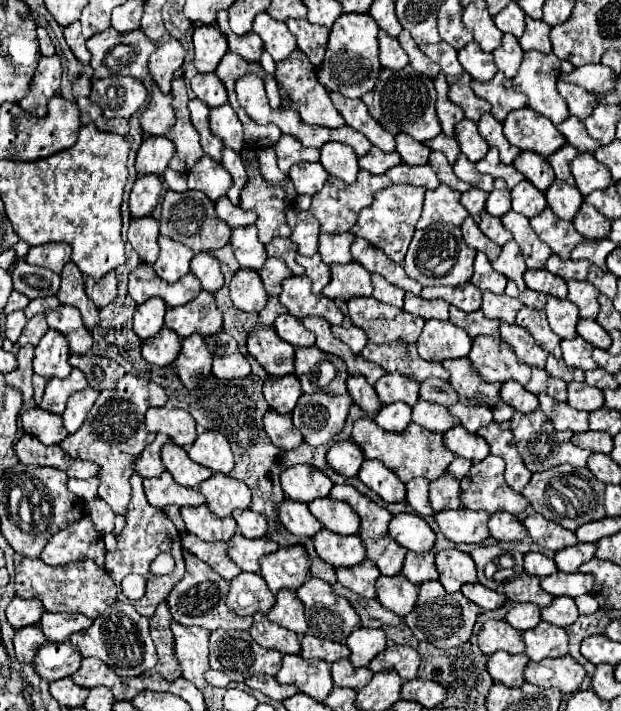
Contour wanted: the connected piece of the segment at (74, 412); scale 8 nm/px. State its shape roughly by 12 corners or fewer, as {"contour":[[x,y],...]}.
{"contour":[[85,387],[69,397],[63,411],[69,433],[81,427],[97,395]]}

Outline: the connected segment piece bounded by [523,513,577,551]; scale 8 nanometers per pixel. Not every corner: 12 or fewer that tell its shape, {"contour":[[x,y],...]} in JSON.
{"contour":[[539,513],[523,521],[533,543],[559,551],[577,543],[573,531]]}

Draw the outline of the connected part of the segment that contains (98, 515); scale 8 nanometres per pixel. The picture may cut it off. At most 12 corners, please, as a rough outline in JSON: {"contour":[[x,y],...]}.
{"contour":[[103,499],[87,503],[99,533],[113,531],[113,511]]}

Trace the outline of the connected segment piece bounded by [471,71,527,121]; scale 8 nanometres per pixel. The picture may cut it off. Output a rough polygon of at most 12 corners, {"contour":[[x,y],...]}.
{"contour":[[501,71],[487,83],[471,81],[477,97],[491,103],[497,121],[521,107],[527,97],[513,89]]}

